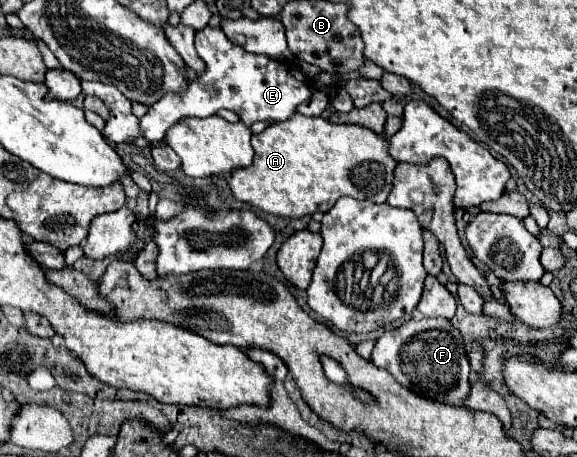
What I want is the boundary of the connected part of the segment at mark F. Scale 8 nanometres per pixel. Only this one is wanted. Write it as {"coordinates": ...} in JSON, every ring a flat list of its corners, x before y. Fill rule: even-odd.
{"coordinates":[[421,318,407,320,401,326,385,330,373,348,371,362,377,368,389,370,395,380,419,396,445,402,451,406,463,406,463,400,469,394,469,360,465,344,457,328,445,318]]}

